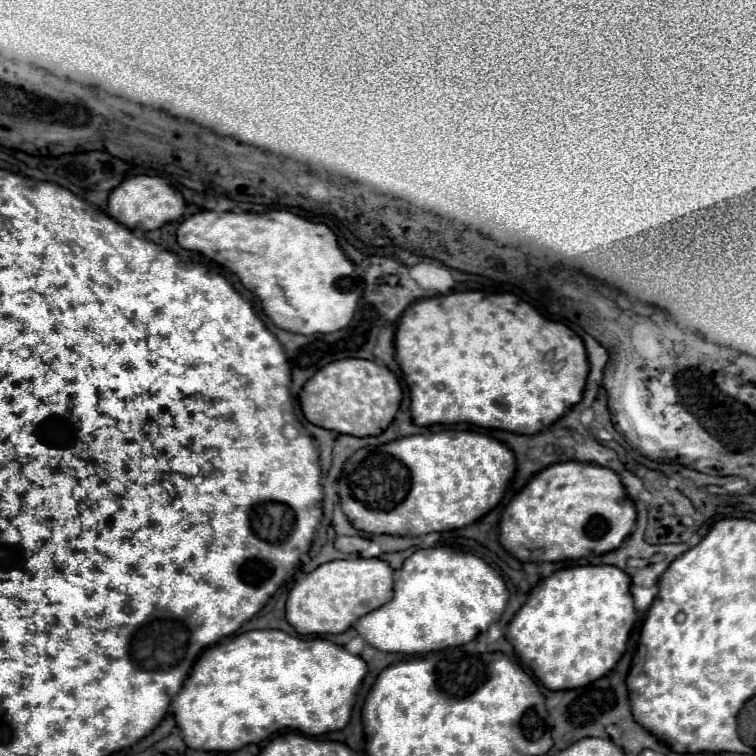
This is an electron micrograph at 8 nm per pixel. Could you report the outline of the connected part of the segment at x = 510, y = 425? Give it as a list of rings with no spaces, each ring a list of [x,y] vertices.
[[[454,291],[448,295],[436,295],[436,297],[428,297],[428,299],[420,299],[420,301],[412,303],[400,317],[394,347],[396,347],[396,361],[398,361],[400,369],[404,371],[404,379],[410,387],[410,399],[412,399],[410,413],[412,413],[412,421],[416,425],[474,423],[474,425],[480,425],[486,429],[502,429],[502,431],[512,431],[512,433],[534,435],[534,433],[548,429],[554,421],[558,421],[568,409],[572,409],[582,399],[582,391],[584,391],[586,377],[590,371],[584,343],[570,327],[566,327],[564,323],[548,321],[540,313],[536,313],[536,311],[532,313],[530,307],[528,307],[528,313],[524,313],[524,317],[522,317],[522,313],[518,313],[516,309],[510,309],[510,307],[504,307],[502,303],[498,303],[496,295],[488,295],[488,293],[480,293],[480,291],[460,291],[460,293]]]

